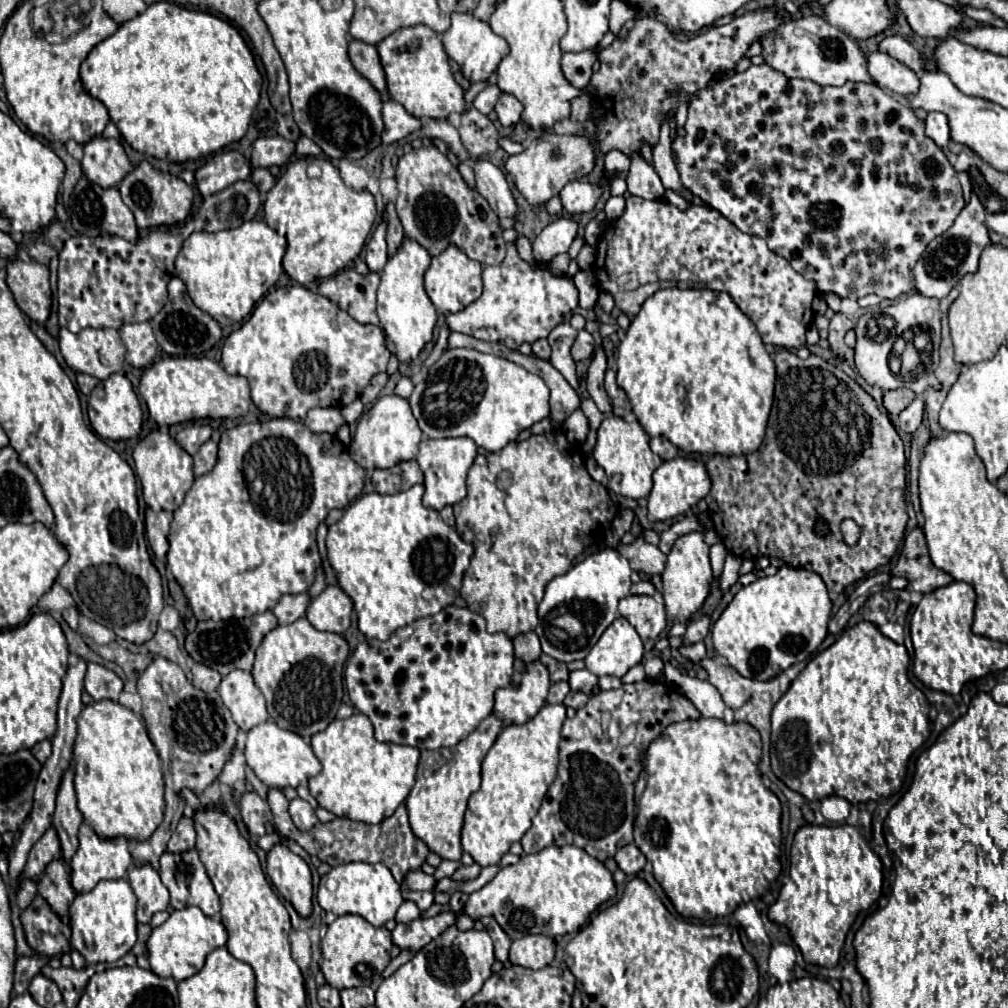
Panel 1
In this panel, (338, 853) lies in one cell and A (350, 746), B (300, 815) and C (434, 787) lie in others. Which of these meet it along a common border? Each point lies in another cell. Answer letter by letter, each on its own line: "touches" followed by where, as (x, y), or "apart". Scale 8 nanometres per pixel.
A: touches (369, 823)
B: touches (294, 823)
C: touches (412, 830)

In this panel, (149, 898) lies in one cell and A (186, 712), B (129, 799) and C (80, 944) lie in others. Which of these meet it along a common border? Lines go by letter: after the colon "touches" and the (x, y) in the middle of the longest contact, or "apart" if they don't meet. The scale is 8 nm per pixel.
A: touches (149, 864)
B: apart
C: touches (135, 898)

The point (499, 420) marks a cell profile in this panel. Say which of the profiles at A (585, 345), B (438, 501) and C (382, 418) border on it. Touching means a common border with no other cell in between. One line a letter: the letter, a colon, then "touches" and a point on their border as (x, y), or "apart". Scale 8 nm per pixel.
A: apart
B: touches (455, 437)
C: touches (415, 418)

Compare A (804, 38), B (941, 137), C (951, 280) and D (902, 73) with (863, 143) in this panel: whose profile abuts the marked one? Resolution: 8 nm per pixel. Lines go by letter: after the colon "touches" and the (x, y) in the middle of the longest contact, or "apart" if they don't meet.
A: touches (814, 81)
B: touches (930, 137)
C: touches (929, 243)
D: touches (889, 91)

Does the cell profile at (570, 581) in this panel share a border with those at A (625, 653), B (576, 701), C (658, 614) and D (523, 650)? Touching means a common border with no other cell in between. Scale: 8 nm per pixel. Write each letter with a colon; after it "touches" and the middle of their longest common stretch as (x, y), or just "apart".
A: touches (600, 636)
B: apart
C: touches (619, 601)
D: touches (539, 640)

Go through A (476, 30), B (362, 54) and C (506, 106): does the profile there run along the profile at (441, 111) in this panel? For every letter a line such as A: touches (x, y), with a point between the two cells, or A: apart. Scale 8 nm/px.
A: touches (444, 50)
B: touches (383, 70)
C: apart

